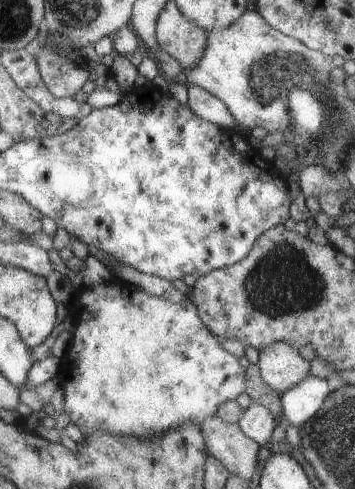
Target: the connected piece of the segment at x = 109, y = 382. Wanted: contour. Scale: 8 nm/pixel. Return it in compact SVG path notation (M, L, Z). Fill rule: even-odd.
M114 278L107 284L77 292L73 300L80 302L82 310L78 312L79 322L75 323L76 330L72 332L71 343L61 359L62 369L59 379L63 392L62 412L68 414L70 423L77 426L84 437L88 437L97 431L98 433L109 433L118 437L154 440L154 436L164 435L187 423L200 426L205 421L215 417L218 408L222 404L236 401L238 396L245 392L245 368L240 366L240 360L224 350L221 344L205 328L196 306L189 298L184 298L183 303L172 303L159 297L149 296L133 286L122 284L118 278Z

